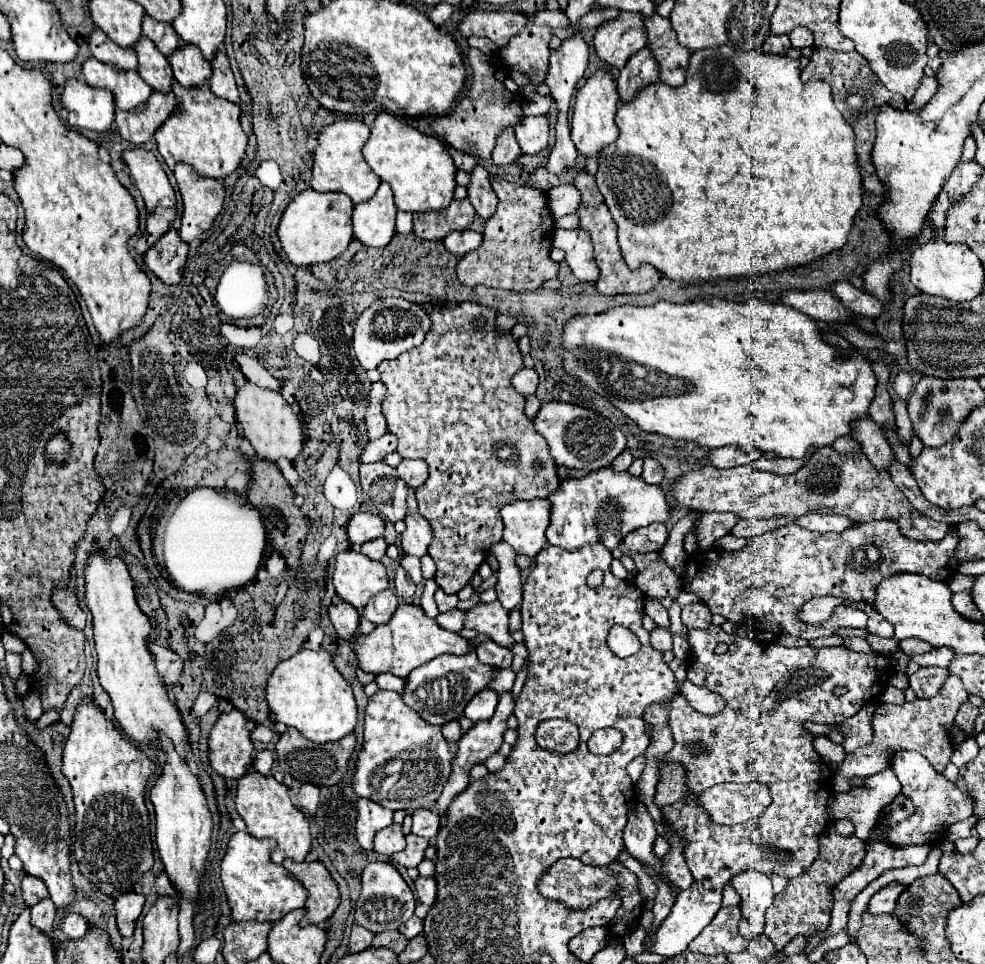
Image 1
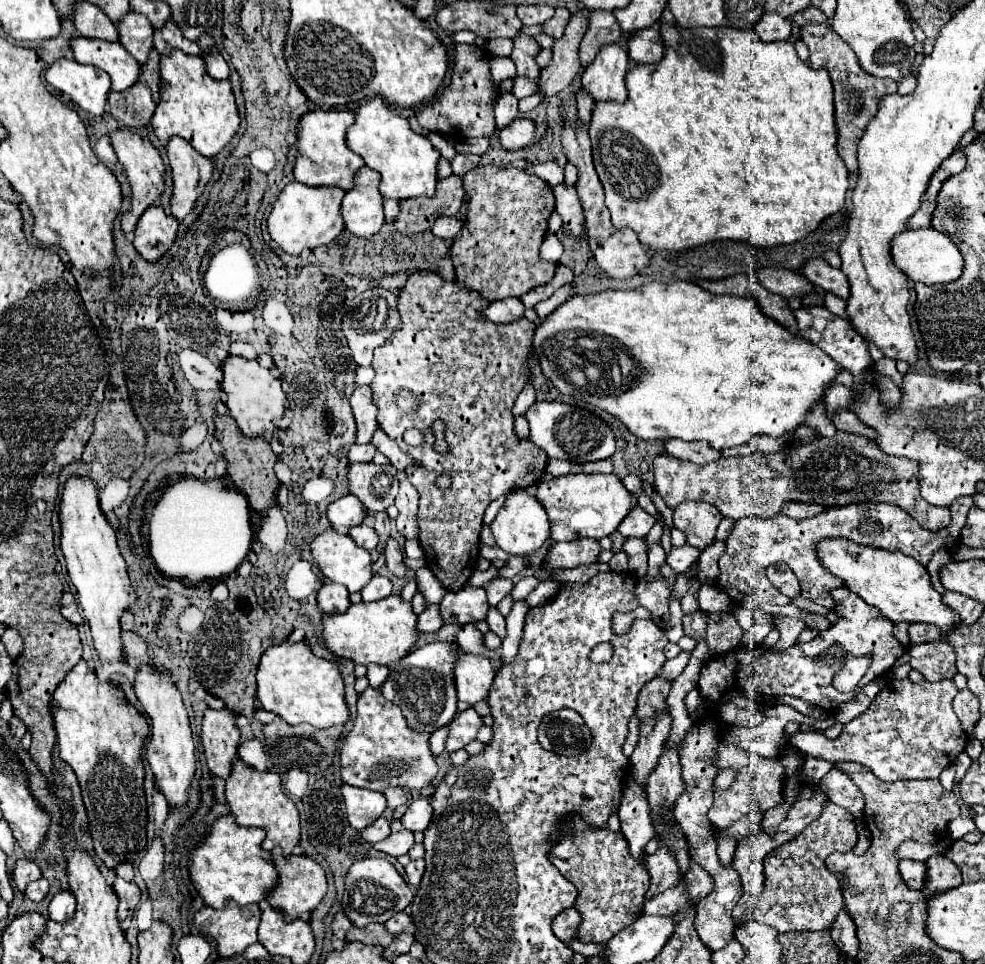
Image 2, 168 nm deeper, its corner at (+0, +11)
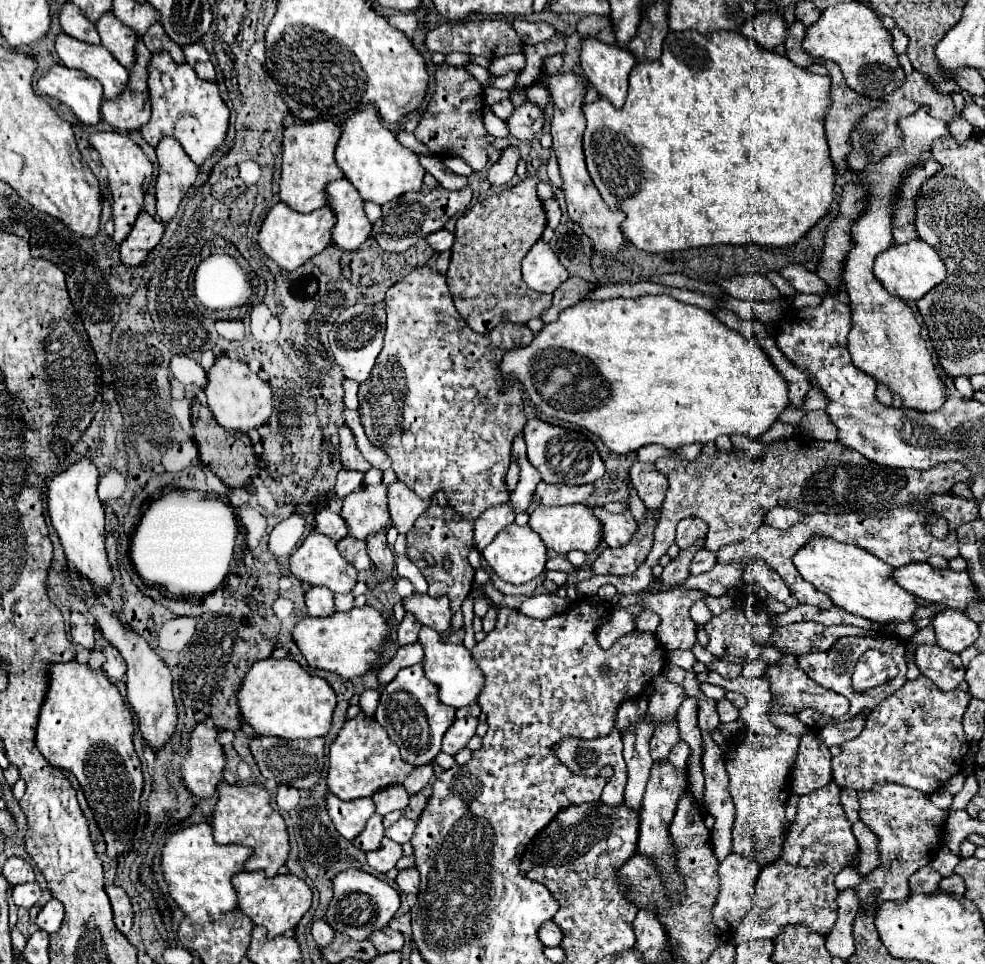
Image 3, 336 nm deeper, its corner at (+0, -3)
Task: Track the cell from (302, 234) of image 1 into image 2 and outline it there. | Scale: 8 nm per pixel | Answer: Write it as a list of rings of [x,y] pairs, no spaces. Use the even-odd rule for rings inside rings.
[[[293,180],[289,182],[277,202],[273,204],[273,210],[267,220],[267,230],[271,238],[291,256],[299,256],[303,248],[317,248],[331,244],[345,228],[341,218],[341,200],[345,196],[345,190],[337,186],[303,186],[301,182]]]

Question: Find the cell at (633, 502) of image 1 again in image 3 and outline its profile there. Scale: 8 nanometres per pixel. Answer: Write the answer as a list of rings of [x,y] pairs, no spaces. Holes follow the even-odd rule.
[[[571,504],[571,506],[539,506],[529,516],[529,526],[539,534],[543,544],[557,554],[567,554],[571,550],[591,552],[601,542],[601,522],[593,516],[591,506]]]

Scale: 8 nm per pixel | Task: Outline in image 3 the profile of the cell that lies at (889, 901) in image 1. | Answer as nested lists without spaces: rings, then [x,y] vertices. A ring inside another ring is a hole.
[[[927,864],[925,868],[919,868],[911,878],[909,878],[909,888],[915,894],[933,894],[939,890],[939,882],[941,882],[941,874],[933,870],[931,864]]]

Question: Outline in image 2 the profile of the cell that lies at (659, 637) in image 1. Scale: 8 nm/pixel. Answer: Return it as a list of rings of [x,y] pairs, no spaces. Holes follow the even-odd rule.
[[[639,578],[635,586],[635,594],[639,598],[639,604],[651,610],[651,622],[657,622],[661,630],[667,630],[669,626],[669,590],[665,578],[647,580]]]

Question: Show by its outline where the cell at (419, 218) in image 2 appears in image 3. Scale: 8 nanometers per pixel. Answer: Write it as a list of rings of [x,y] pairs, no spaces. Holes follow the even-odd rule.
[[[423,186],[417,192],[405,192],[405,196],[397,196],[389,204],[383,204],[383,216],[373,224],[373,238],[385,252],[405,252],[419,240],[427,238],[431,232],[441,230],[449,218],[463,212],[471,202],[471,188],[465,186],[461,190],[447,190],[443,186],[427,188]]]

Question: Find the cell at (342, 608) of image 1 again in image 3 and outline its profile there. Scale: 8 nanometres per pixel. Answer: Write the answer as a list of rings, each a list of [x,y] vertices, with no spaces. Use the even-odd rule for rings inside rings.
[[[309,586],[305,590],[305,606],[309,616],[331,616],[335,612],[333,592],[321,586]]]

